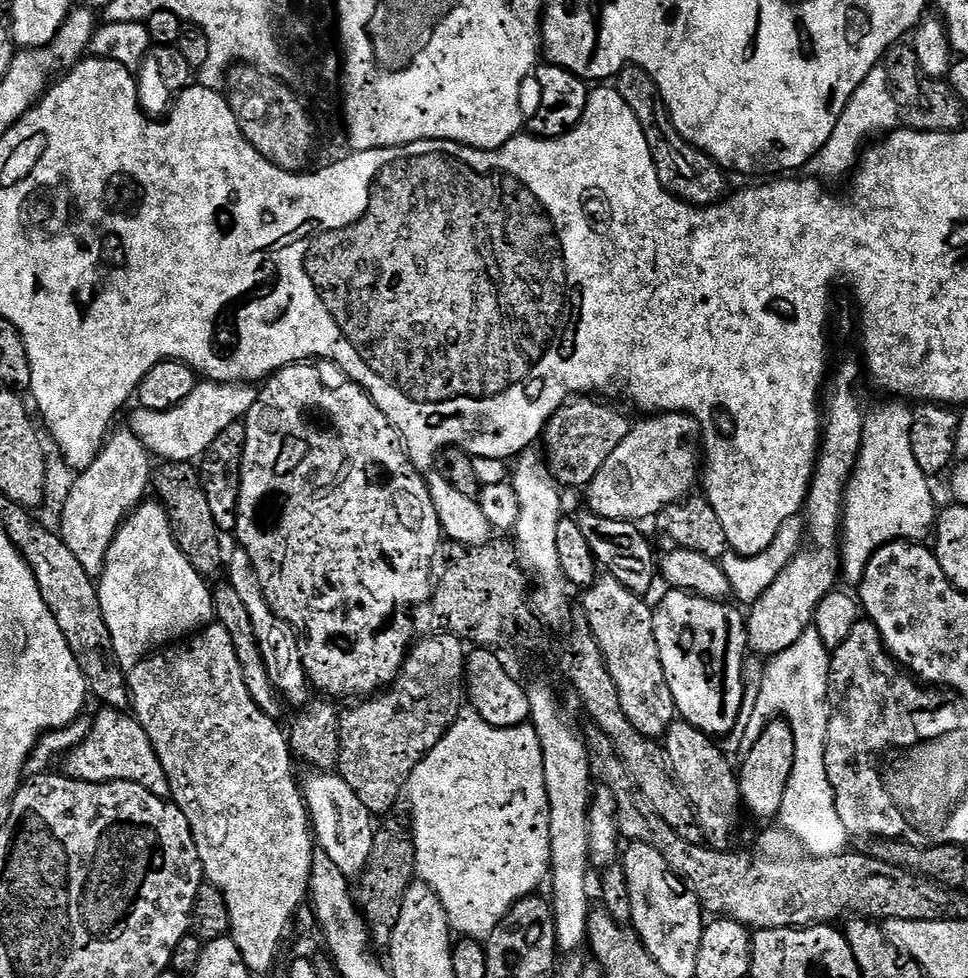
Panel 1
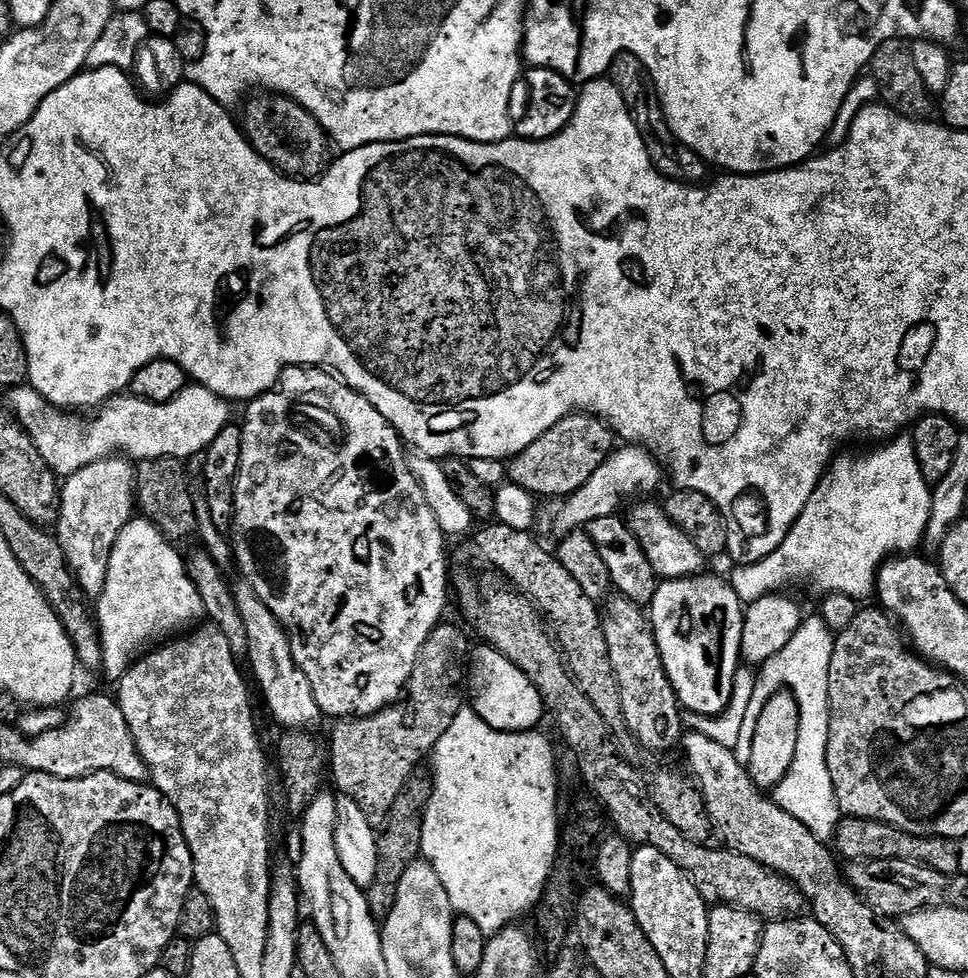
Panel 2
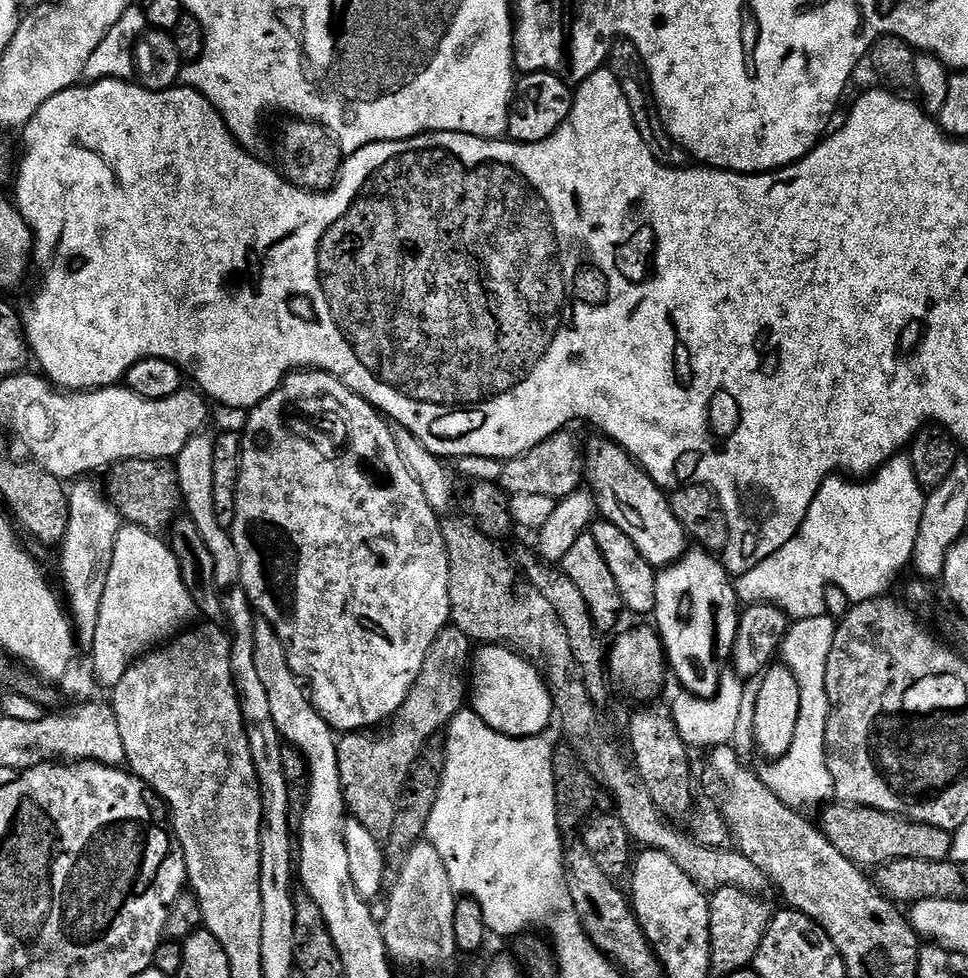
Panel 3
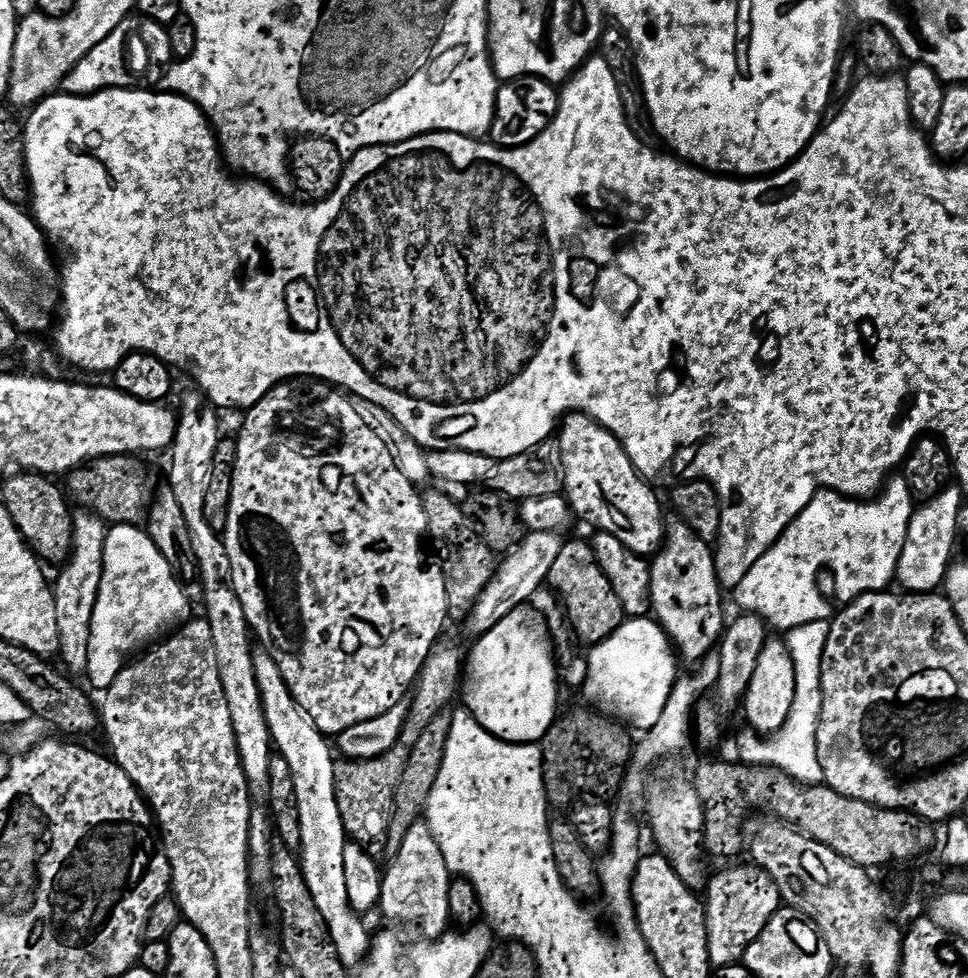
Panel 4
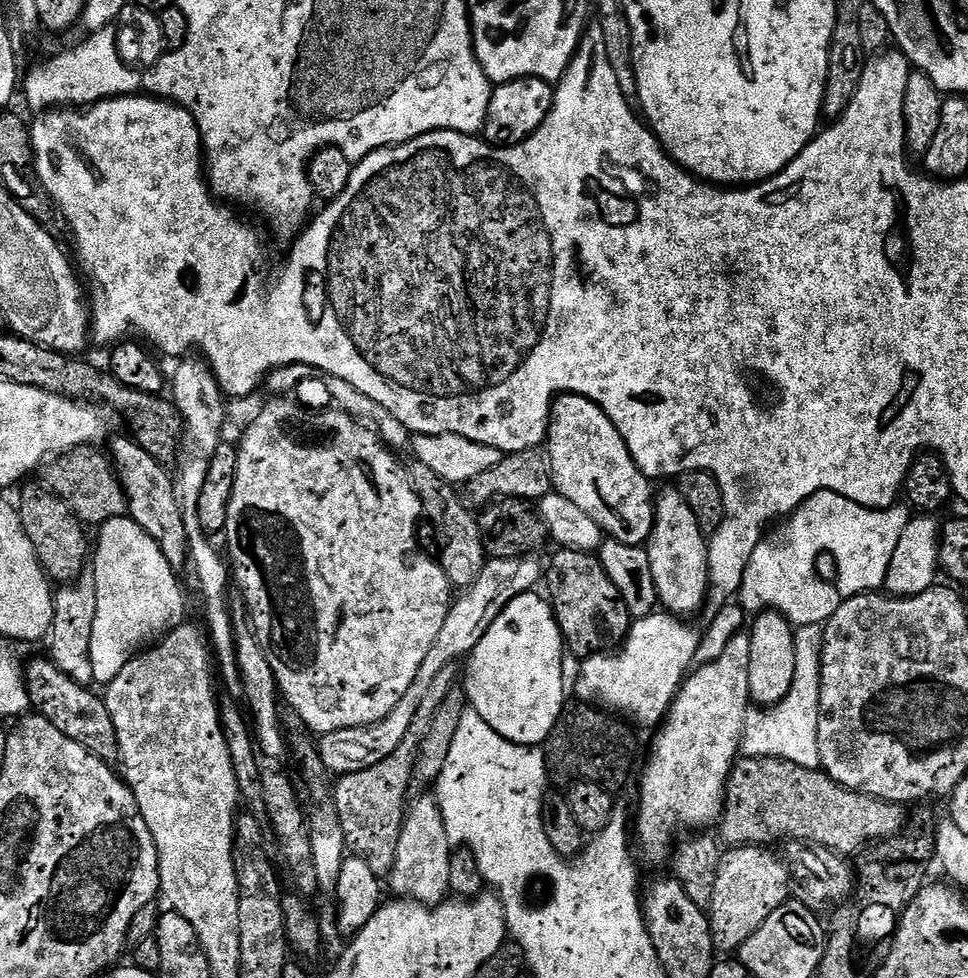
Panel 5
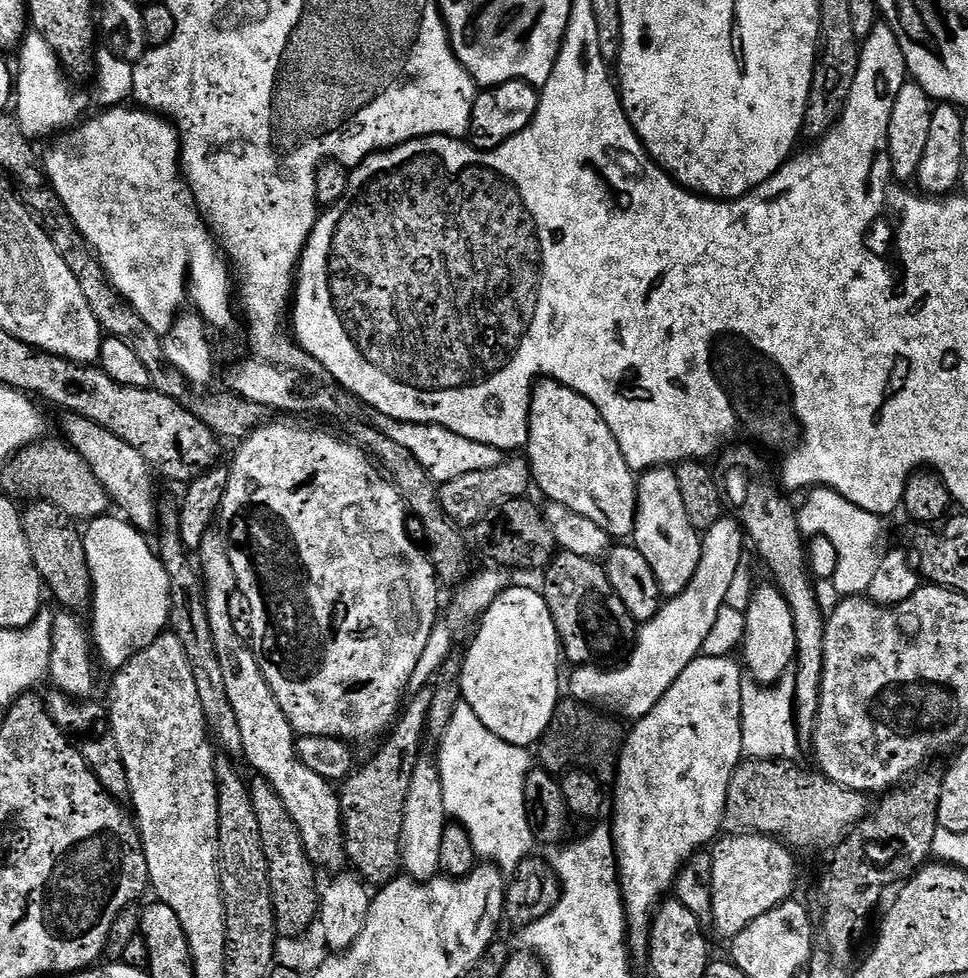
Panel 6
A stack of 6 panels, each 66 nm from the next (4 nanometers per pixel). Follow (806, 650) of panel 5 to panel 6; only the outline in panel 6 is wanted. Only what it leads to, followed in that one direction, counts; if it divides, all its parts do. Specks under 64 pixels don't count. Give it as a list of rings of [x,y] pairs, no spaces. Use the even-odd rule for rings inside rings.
[[[788,671],[782,674],[777,684],[765,686],[751,678],[742,682],[742,742],[745,757],[754,760],[796,760],[800,752],[801,733],[796,726],[796,674]]]

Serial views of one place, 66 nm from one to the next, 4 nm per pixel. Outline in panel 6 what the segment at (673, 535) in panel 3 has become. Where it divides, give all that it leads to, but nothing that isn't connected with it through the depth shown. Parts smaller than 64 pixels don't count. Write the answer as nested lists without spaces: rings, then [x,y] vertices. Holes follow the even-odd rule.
[[[544,378],[532,390],[532,410],[528,415],[528,442],[526,458],[532,466],[535,487],[545,496],[545,501],[566,506],[582,518],[590,518],[609,538],[631,537],[636,531],[636,485],[637,473],[622,458],[622,450],[602,418],[602,414],[582,394],[560,384],[557,380]]]

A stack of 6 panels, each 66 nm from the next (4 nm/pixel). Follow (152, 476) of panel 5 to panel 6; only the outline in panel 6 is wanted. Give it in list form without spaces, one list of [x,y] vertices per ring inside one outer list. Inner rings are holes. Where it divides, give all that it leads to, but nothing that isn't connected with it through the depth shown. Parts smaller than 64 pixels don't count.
[[[71,414],[65,415],[64,436],[69,448],[73,448],[86,462],[108,491],[109,501],[121,508],[129,524],[133,524],[139,532],[151,533],[158,524],[158,503],[156,504],[156,480],[153,468],[130,446],[130,442],[122,442],[118,434],[110,434],[98,422],[90,422],[90,418],[82,418]]]

